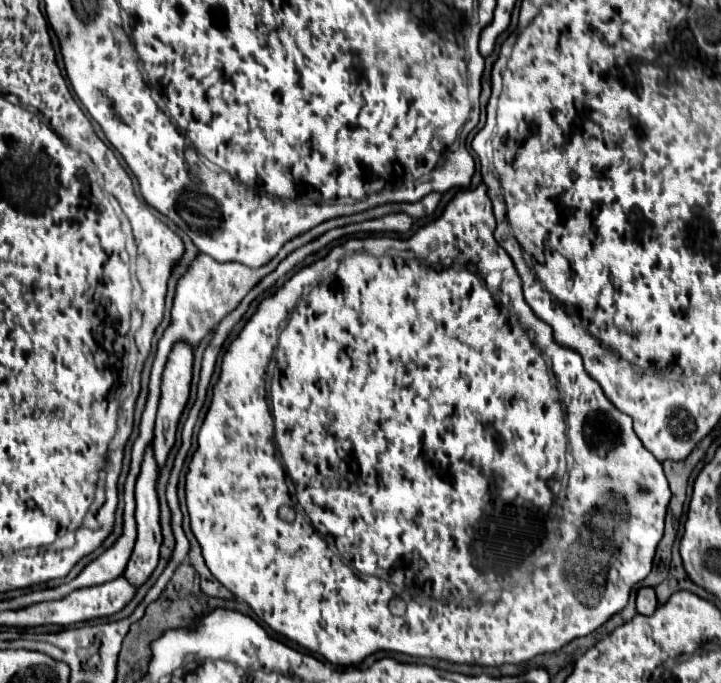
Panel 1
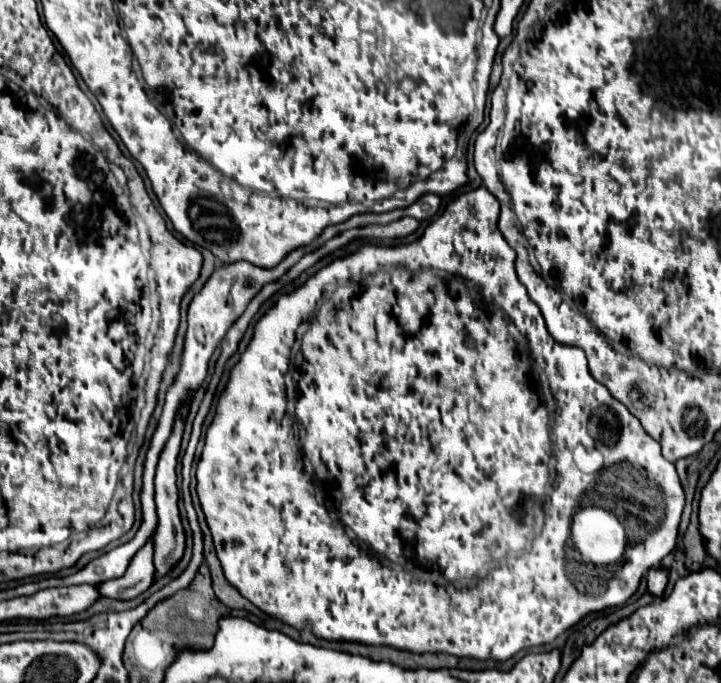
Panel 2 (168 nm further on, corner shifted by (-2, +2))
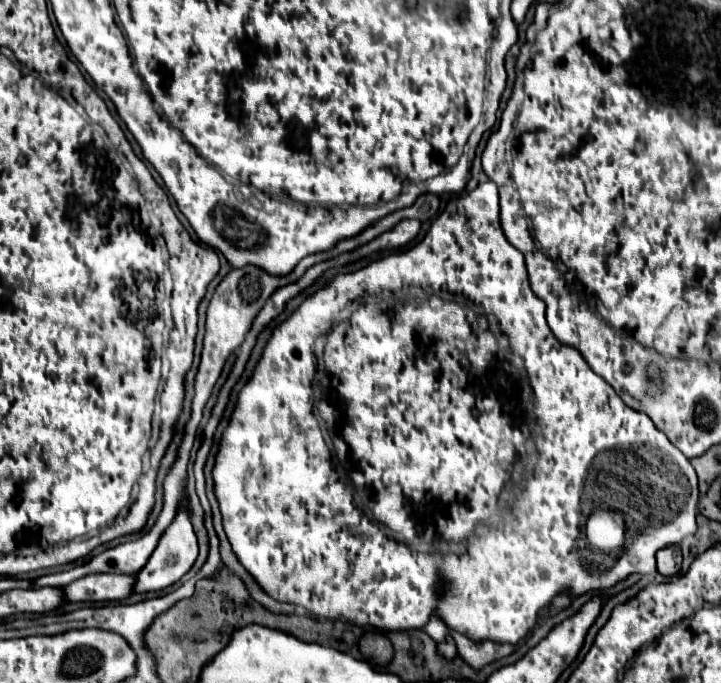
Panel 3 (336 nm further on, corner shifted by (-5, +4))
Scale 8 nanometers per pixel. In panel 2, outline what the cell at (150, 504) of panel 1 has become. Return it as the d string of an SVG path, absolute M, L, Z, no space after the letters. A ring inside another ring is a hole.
M149 540L137 552L127 572L119 580L107 580L107 584L97 584L99 594L115 600L133 600L153 584L153 572L153 544Z

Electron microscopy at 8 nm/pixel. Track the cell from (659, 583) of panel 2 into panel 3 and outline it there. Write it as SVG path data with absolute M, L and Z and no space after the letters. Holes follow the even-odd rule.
M668 546L668 548L658 550L656 560L658 560L658 572L662 576L676 576L680 570L680 562L682 562L680 546Z

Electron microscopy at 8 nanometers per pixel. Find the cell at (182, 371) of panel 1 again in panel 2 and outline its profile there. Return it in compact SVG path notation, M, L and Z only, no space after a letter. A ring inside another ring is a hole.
M187 408L181 410L179 418L175 420L173 426L173 436L169 438L169 442L165 444L165 450L159 458L159 466L157 466L157 474L155 474L155 502L157 502L157 514L159 514L159 524L157 530L153 534L153 564L155 564L155 580L163 578L167 574L167 566L163 564L165 554L173 554L175 560L183 558L185 552L185 530L181 524L181 516L179 516L179 490L177 490L177 474L175 474L175 466L177 466L177 454L179 454L179 444L181 444L181 434L183 434L183 418L187 416Z

